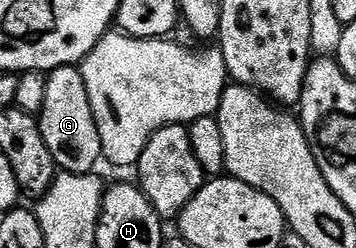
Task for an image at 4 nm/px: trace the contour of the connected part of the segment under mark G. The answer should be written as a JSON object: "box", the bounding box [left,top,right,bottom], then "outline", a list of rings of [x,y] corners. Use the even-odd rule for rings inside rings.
{"box":[38,65,103,174],"outline":[[[63,65],[47,73],[45,103],[38,122],[46,146],[62,172],[87,174],[97,169],[96,165],[100,164],[103,156],[100,132],[97,131],[83,73],[78,66]]]}

